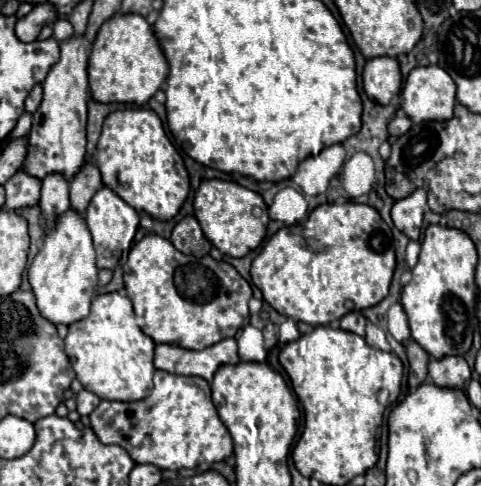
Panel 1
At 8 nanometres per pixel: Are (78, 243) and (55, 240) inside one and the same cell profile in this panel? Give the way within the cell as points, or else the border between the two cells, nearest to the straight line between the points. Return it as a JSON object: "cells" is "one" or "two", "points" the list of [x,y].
{"cells":"one","points":[[66,243]]}

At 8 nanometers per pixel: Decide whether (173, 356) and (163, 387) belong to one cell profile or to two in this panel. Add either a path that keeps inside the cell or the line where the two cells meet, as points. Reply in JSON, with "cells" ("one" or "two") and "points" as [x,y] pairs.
{"cells":"two","points":[[157,370],[167,371],[168,373],[173,373],[176,375],[198,376],[202,377],[202,379],[205,379],[207,382],[210,383]]}

